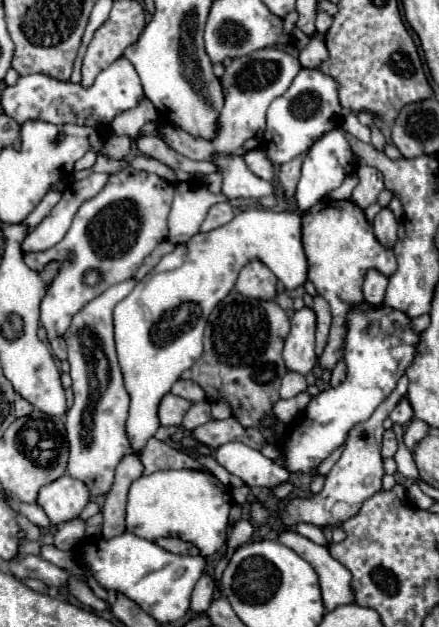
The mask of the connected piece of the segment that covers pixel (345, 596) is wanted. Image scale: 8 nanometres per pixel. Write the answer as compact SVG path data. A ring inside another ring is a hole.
M293 530L281 532L279 542L283 546L295 550L301 558L305 558L313 566L313 570L319 576L321 596L323 596L323 604L327 610L335 610L335 606L353 602L353 590L349 586L351 574L343 564L339 564L329 554L327 546L319 546Z

